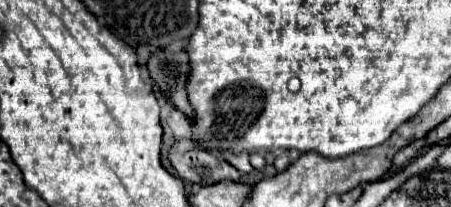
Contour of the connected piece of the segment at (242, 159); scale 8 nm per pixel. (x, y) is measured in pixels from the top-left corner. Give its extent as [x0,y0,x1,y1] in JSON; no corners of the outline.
[222,152,254,174]

